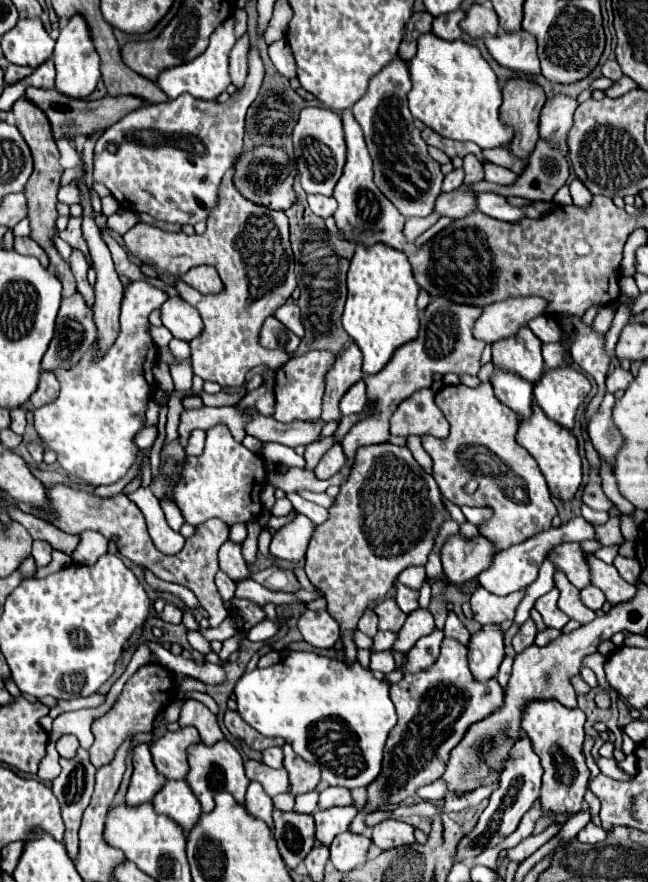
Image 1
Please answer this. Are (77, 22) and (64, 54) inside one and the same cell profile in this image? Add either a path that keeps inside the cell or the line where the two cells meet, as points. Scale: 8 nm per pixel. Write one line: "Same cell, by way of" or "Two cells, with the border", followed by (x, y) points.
Same cell, by way of (77, 35)

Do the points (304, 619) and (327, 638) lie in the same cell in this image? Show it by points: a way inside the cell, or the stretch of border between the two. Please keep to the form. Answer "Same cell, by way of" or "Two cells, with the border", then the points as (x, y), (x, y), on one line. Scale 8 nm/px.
Same cell, by way of (315, 629)

